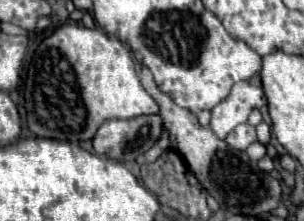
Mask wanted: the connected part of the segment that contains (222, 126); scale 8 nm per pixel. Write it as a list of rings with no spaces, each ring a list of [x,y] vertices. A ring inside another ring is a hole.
[[[238,81],[230,89],[230,95],[224,101],[220,101],[216,107],[212,107],[210,129],[214,131],[216,137],[224,139],[236,125],[248,121],[252,109],[260,109],[268,123],[268,109],[262,87],[250,81]]]

